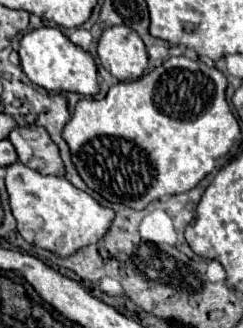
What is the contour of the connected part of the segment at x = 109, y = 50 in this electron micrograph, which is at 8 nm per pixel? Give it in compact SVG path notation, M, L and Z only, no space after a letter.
M108 27L98 41L98 57L104 69L120 79L138 79L148 67L148 53L130 27Z

